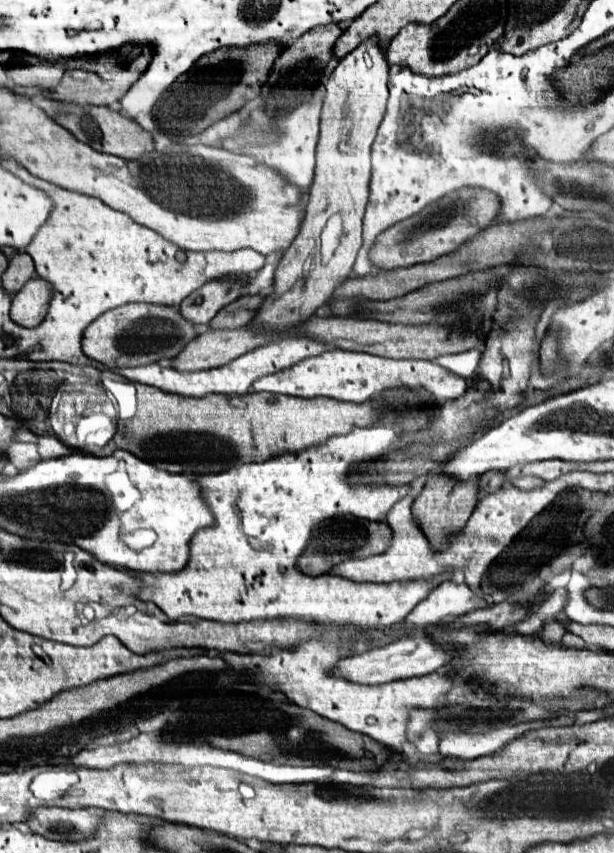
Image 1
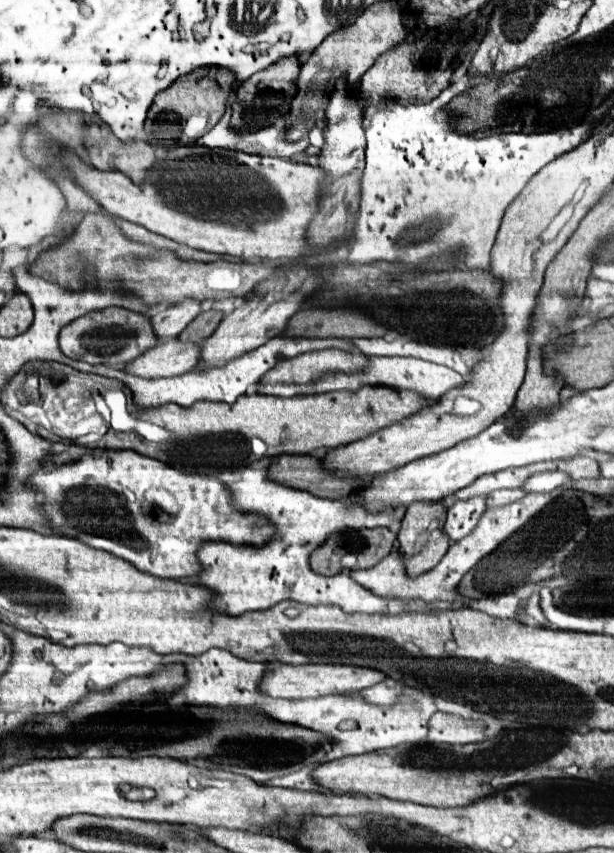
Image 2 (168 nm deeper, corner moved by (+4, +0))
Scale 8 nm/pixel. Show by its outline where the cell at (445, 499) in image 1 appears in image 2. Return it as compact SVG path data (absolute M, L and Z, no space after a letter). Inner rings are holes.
M414 503L406 509L406 515L402 519L402 529L398 533L398 551L404 559L404 569L408 577L418 577L430 571L446 555L450 541L442 533L444 521L446 521L446 509L444 505L438 503Z

